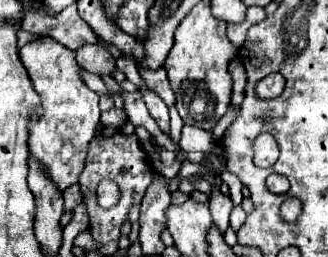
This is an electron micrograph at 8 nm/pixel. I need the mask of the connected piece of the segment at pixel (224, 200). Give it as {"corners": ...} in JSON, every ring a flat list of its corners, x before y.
{"corners":[[217,172,217,186,211,192,209,208,213,214,213,224,219,228,221,234,225,234,225,230,229,228,229,214,233,210,233,202,231,202,231,198,227,198,225,194,219,192,219,184,221,184,221,174]]}

